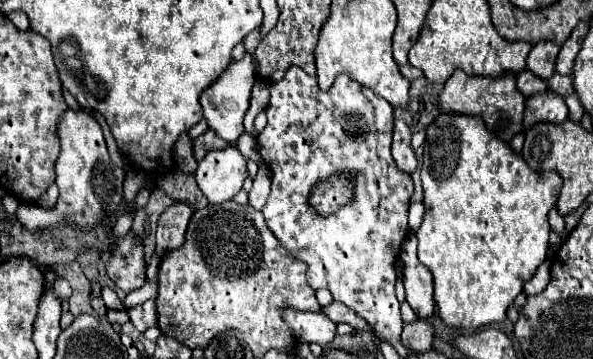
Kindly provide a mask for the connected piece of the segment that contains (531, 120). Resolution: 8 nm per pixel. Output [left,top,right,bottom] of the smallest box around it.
[523,93,569,127]

